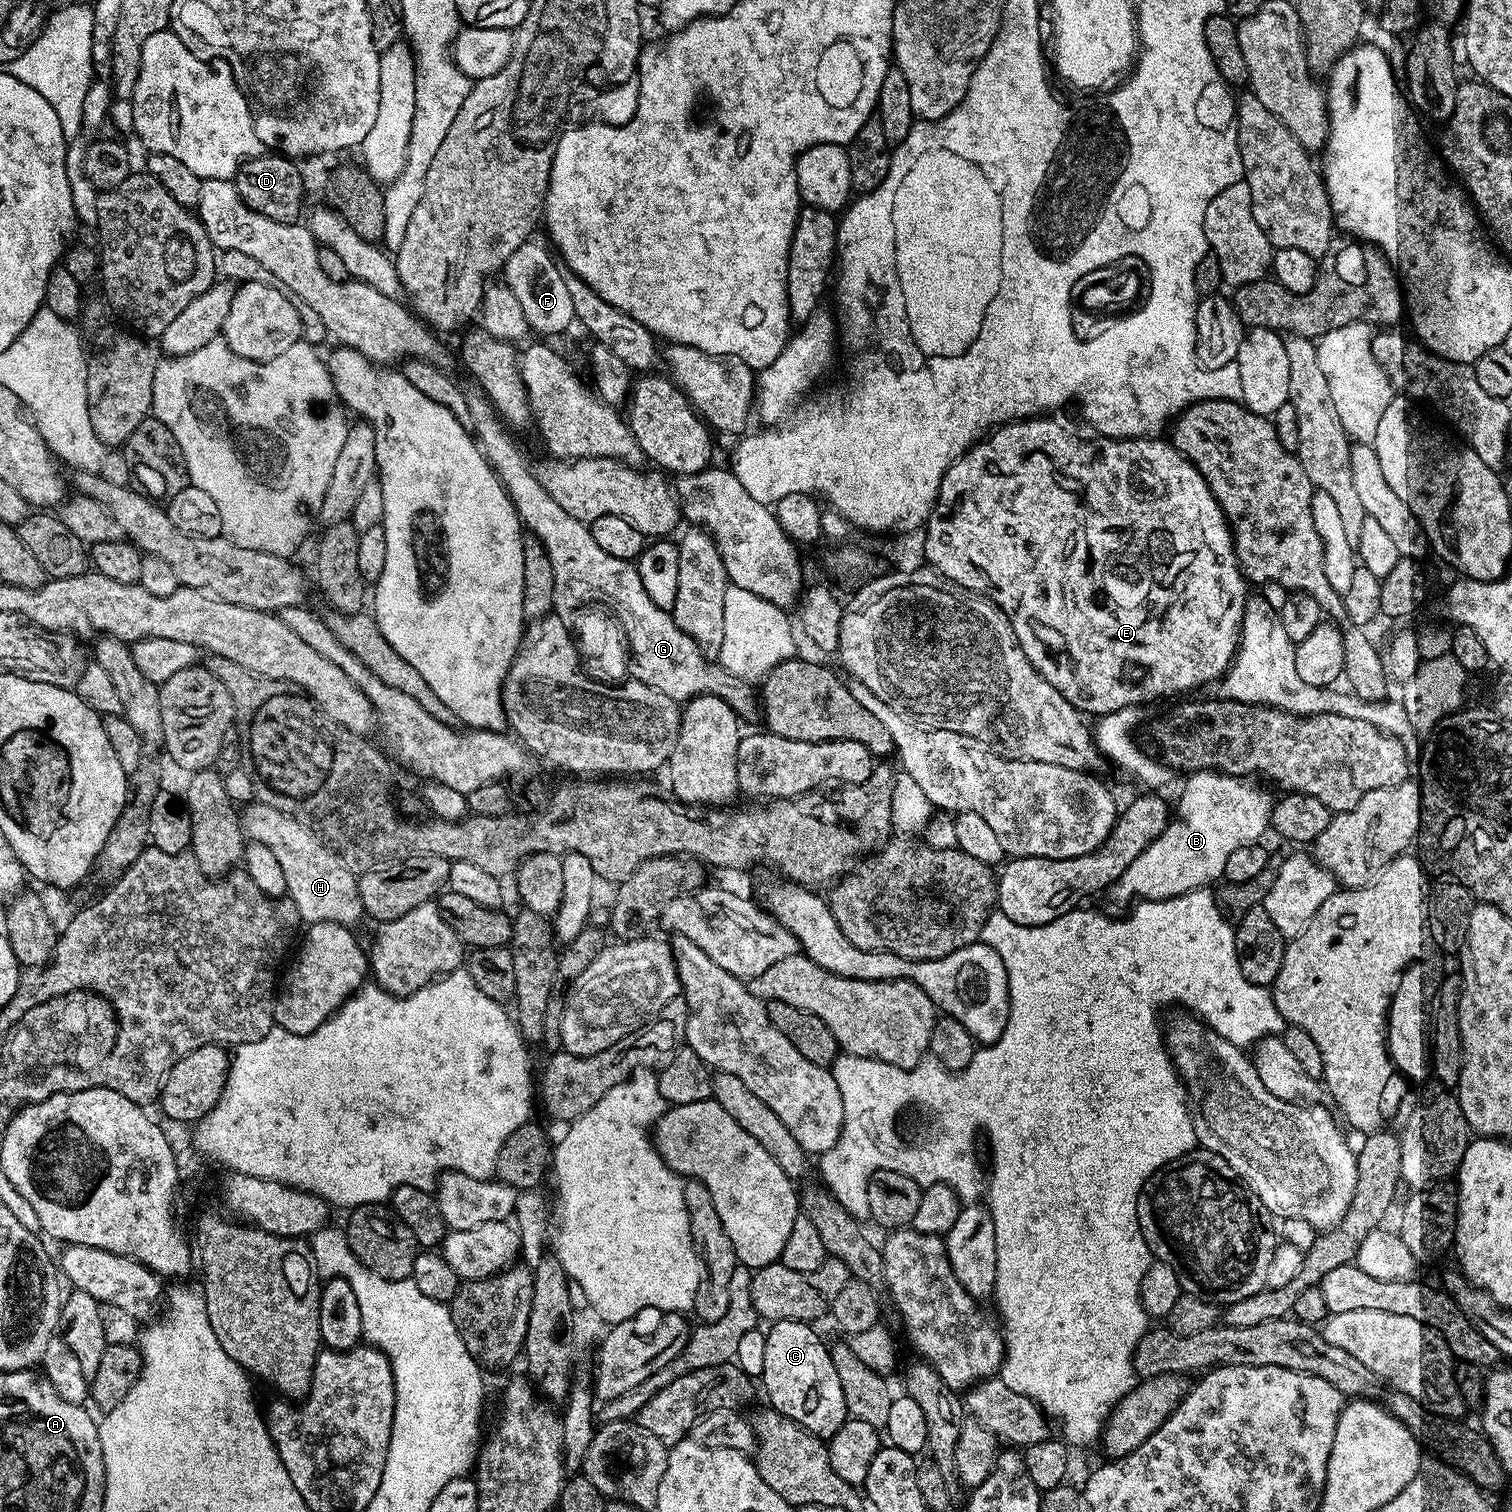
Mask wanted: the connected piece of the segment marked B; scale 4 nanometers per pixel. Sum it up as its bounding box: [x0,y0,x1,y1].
[1107,772,1274,909]

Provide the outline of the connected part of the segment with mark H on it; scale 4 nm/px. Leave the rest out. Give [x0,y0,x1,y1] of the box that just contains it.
[242,802,365,926]

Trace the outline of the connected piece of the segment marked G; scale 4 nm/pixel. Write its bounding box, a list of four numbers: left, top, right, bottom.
[540,522,757,722]

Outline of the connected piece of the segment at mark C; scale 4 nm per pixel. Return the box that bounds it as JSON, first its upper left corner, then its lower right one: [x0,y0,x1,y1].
[759,1320,849,1438]

